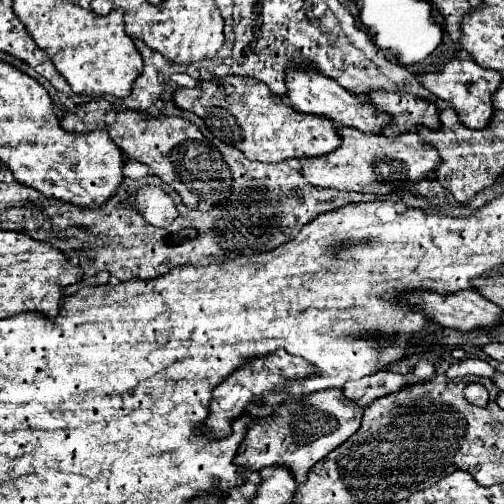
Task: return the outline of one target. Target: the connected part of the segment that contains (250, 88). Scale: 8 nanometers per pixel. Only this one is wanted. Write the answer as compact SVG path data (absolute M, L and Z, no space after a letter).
M223 77L223 79L202 82L195 89L177 89L173 99L175 99L177 107L199 115L217 139L221 139L223 143L235 145L239 151L243 151L251 159L263 161L263 163L281 163L285 159L327 155L327 153L339 149L341 141L343 141L331 119L317 117L317 115L303 115L303 113L295 111L289 103L283 103L283 99L279 95L273 95L267 89L267 85L263 85L261 81L249 79L249 77Z

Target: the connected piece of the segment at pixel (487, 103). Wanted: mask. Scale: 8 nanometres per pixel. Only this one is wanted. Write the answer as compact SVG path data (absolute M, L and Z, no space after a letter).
M451 59L449 63L443 65L443 69L433 71L433 73L425 73L421 77L421 83L433 95L437 95L439 99L443 99L443 101L447 101L447 103L453 105L453 109L459 115L459 121L465 127L485 129L487 123L491 121L493 113L495 113L493 111L493 93L503 83L503 77L497 71L485 69L485 67L477 65L471 59Z

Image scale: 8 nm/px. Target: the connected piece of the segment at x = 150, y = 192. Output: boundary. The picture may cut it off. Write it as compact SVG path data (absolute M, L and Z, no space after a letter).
M143 187L135 191L131 201L155 227L169 227L171 221L177 217L173 199L159 187Z

